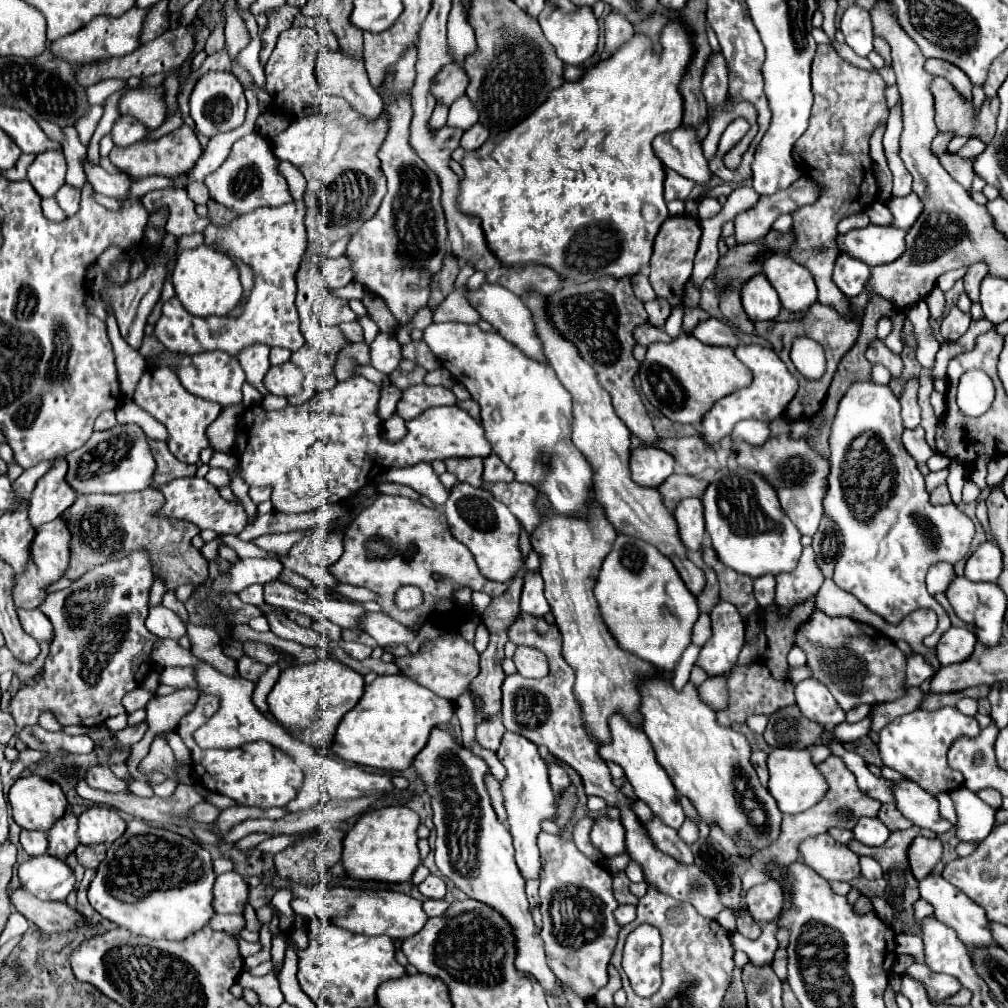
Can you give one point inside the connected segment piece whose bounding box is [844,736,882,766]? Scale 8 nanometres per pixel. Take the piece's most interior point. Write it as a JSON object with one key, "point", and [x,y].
{"point":[866,748]}

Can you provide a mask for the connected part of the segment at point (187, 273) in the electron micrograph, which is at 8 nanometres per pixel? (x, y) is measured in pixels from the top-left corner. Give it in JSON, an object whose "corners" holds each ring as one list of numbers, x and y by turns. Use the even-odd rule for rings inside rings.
{"corners":[[206,244,192,250,182,250,178,254,172,282,174,282,176,296,186,306,186,310,192,312,194,316,224,316,236,308,244,292,240,284,238,268,232,262,232,258,218,250,212,250]]}

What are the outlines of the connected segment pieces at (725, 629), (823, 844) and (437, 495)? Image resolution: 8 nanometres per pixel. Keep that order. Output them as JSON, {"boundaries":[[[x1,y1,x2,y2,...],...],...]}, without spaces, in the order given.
{"boundaries":[[[720,602,710,612,712,618,712,638,702,646,698,656,698,666,710,676,726,674,734,668,738,654,744,646,746,620,730,602]],[[818,834,814,838,802,840,798,846,800,858,806,866,814,868,824,880,852,880,860,876,858,856,838,844,830,834]],[[420,462,418,466,412,468,402,468,402,470,386,470,378,476,380,482,398,482,414,488,418,494,428,496,436,506,444,506,446,498,450,494,448,488,442,486,440,478,434,474,432,466,426,462]]]}

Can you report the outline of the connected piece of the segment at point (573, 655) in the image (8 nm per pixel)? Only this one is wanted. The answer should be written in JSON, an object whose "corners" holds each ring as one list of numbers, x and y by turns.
{"corners":[[592,500,586,520,554,512,530,536,532,548,540,554,542,562,540,574,544,578,544,594,564,638,562,656,576,672,574,694,582,704,588,730,594,732,594,738,600,744,610,740,608,718,616,712,624,714,634,726,640,726,638,680,652,676,656,670,652,664,634,658,634,654,626,654,626,650,614,642,614,636,606,630,602,616,598,614,598,604,594,602,594,582,598,578,602,558,606,558,606,554,612,550,614,538,616,530,610,526,602,506,596,500]]}

